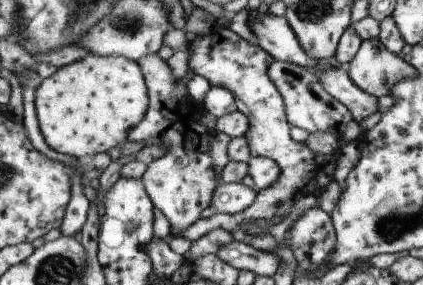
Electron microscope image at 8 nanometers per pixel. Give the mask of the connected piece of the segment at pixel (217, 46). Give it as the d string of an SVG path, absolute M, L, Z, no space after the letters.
M229 27L216 28L209 35L191 38L193 54L188 64L191 72L206 76L215 87L225 87L234 92L238 100L238 110L249 117L250 127L246 137L253 157L269 157L279 164L281 172L278 179L262 191L258 191L256 201L243 212L230 215L217 213L209 218L200 218L183 233L173 231L172 236L181 236L191 242L217 229L235 232L245 222L253 220L273 220L279 212L279 206L287 200L295 200L308 194L320 196L327 186L335 180L338 152L335 154L317 154L307 143L296 141L292 136L292 124L286 113L286 102L279 92L278 86L271 80L269 70L274 63L274 56L263 47L251 45L235 34Z

